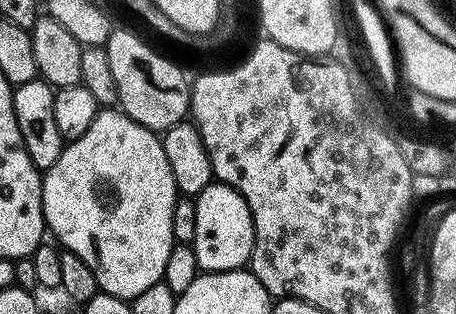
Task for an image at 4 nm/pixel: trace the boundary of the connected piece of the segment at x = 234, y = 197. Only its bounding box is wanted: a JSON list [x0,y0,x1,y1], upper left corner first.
[195,184,253,272]

